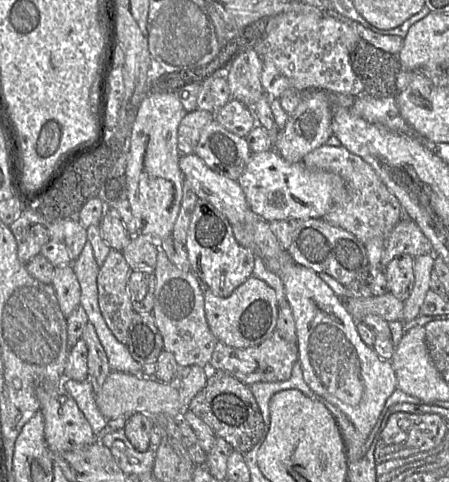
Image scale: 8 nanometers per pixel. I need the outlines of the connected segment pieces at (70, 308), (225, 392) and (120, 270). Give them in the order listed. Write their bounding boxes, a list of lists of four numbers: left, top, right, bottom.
[[51,264,80,317],[188,371,267,454],[97,249,134,343]]

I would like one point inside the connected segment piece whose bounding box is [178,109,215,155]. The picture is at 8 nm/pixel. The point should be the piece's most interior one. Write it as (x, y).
(190, 127)

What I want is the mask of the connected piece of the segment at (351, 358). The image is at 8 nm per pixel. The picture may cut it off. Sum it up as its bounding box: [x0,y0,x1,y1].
[265,260,397,441]

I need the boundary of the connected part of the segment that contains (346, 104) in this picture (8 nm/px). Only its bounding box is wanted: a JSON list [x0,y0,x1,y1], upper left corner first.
[274,90,355,162]

